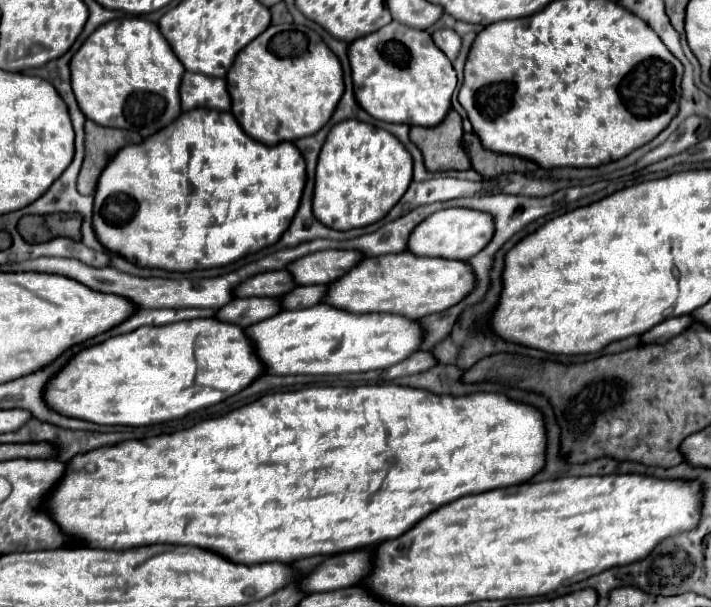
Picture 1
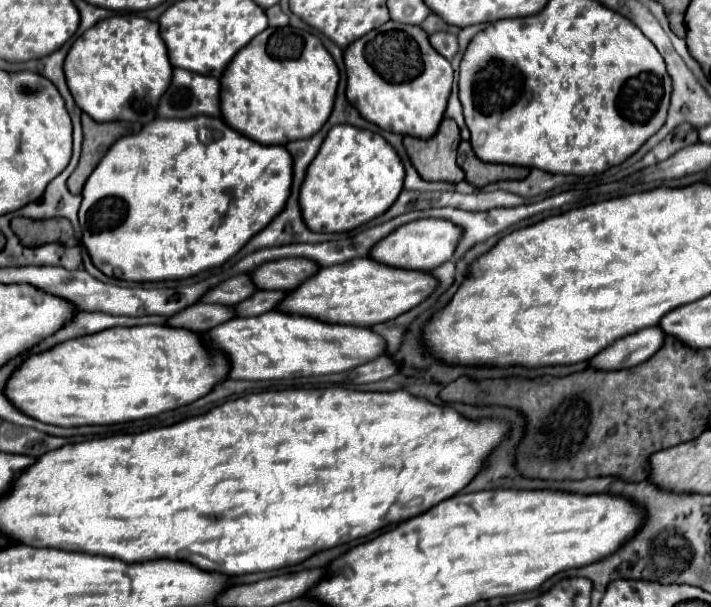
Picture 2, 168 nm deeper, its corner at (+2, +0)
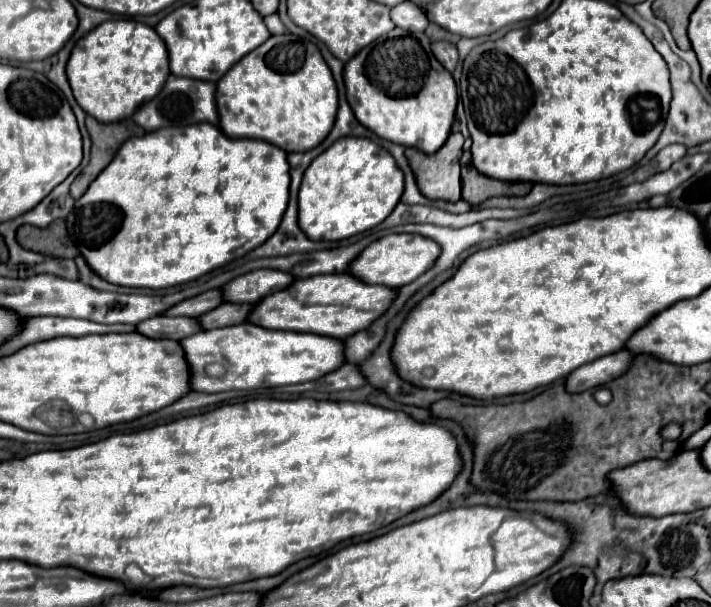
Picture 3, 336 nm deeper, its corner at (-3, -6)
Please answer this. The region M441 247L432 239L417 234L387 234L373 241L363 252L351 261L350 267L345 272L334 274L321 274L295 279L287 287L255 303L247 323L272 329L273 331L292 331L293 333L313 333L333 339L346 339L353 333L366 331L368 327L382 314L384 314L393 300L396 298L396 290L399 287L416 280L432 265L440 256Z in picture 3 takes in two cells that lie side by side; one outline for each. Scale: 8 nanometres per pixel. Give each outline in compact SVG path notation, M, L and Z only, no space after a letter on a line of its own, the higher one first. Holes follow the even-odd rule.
M387 234L370 243L355 260L351 261L345 273L355 275L369 285L383 285L397 290L431 269L440 256L440 250L441 247L432 239L422 237L422 235Z
M350 273L314 275L295 279L287 289L270 293L270 296L255 303L247 323L273 331L313 333L341 340L353 333L366 331L390 308L395 298L396 290L383 285L369 285Z

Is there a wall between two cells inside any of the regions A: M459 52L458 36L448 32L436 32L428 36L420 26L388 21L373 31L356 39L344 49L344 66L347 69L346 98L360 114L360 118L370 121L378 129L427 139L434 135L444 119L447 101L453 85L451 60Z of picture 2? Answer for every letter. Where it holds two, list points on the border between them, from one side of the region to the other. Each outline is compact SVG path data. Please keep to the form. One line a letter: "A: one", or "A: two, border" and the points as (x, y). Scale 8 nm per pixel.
A: two, border (429, 36), (430, 44), (440, 54), (450, 60)

